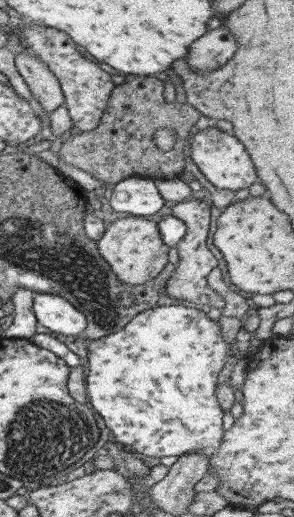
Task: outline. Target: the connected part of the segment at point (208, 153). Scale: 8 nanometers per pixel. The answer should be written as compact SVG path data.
M206 127L193 134L189 141L189 156L205 180L215 189L231 190L247 189L255 182L256 172L251 159L243 144L229 132L221 131L217 127Z

